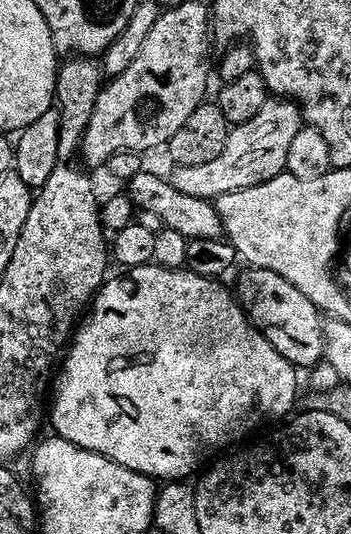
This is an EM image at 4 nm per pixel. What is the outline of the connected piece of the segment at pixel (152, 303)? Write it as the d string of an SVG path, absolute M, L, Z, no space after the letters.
M156 263L135 267L120 275L122 277L110 276L97 290L97 296L93 298L87 316L78 324L67 346L67 352L60 362L59 372L51 389L52 432L56 436L67 439L87 451L95 451L99 455L109 457L131 471L139 471L162 482L176 481L192 478L202 468L201 461L208 462L226 447L245 439L240 437L247 436L256 425L263 424L268 417L284 418L290 412L288 409L292 407L293 400L297 397L298 370L286 357L279 355L275 347L271 347L271 343L261 334L260 329L256 329L250 323L238 305L236 296L230 290L228 293L221 286L220 280L204 278L203 275L197 275L186 267L168 269Z

